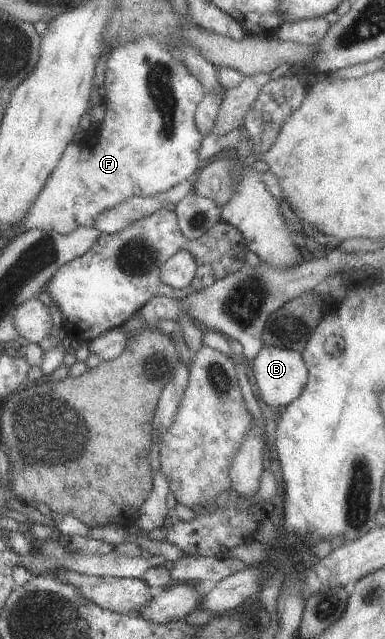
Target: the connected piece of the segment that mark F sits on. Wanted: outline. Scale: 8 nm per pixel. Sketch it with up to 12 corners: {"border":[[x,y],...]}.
{"border":[[151,36],[111,49],[96,145],[17,222],[65,234],[196,175],[200,83]]}

